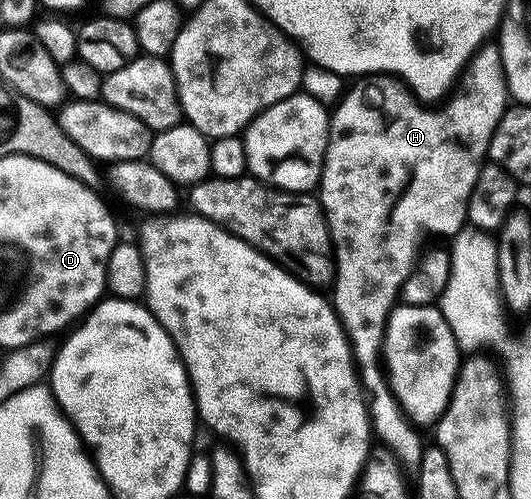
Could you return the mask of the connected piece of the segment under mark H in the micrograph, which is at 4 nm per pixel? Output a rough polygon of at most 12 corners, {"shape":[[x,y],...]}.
{"shape":[[499,44],[424,105],[330,112],[317,198],[374,438],[425,443],[380,366],[423,231],[453,237],[509,106]]}

